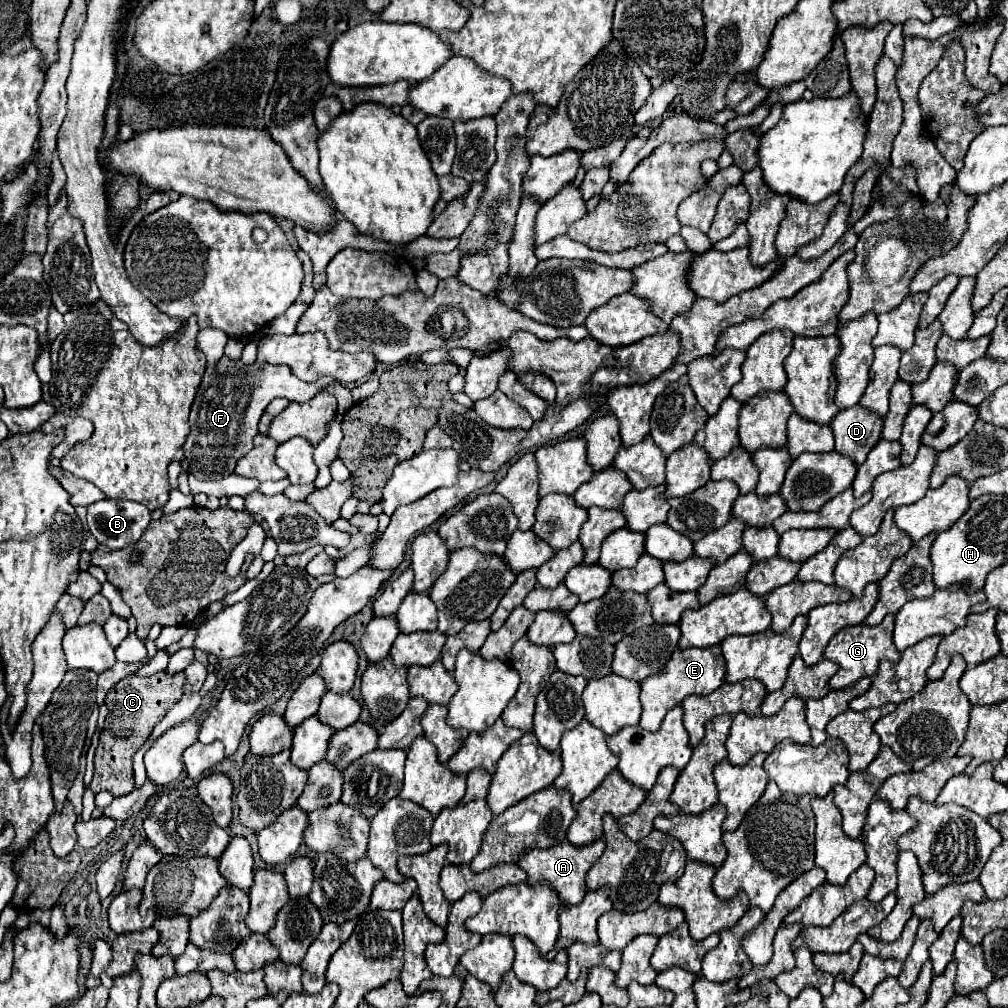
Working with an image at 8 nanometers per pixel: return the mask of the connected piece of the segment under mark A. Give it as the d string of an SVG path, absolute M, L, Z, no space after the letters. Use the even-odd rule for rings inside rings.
M597 839L597 841L593 841L591 845L585 845L585 847L575 847L569 841L563 841L561 845L555 845L551 849L531 849L531 851L527 851L521 857L519 867L523 871L527 871L527 875L529 875L527 883L531 887L545 881L559 895L559 901L563 905L575 905L583 899L583 895L587 891L585 889L585 875L597 863L597 859L603 855L603 849L605 849L603 839Z

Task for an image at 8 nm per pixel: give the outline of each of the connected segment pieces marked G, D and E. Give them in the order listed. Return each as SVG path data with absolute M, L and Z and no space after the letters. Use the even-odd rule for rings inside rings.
M887 615L879 625L869 627L869 625L853 625L841 629L829 645L825 647L825 659L833 661L839 665L839 671L831 677L831 689L845 689L851 683L855 683L861 677L873 677L877 673L877 667L883 659L887 661L899 661L899 651L893 645L893 615Z
M859 405L847 411L839 411L831 421L835 451L861 465L867 453L881 439L881 425L883 421L875 413L863 411Z
M719 645L705 647L705 649L677 649L669 663L661 669L661 673L645 679L641 683L641 721L639 725L645 731L659 731L663 717L667 711L677 707L687 695L709 695L715 689L723 685L723 675L725 675L725 665L723 665L723 655L719 651Z

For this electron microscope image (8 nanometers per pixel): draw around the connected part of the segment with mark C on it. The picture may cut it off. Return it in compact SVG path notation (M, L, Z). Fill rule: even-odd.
M159 671L151 677L127 675L125 679L121 679L111 687L105 699L109 713L105 717L105 725L99 735L99 747L95 753L95 775L89 785L91 791L95 793L109 791L111 795L121 797L135 789L133 755L147 741L153 727L165 717L171 705L181 699L185 683L187 677L183 671L175 675L169 675L167 671Z

